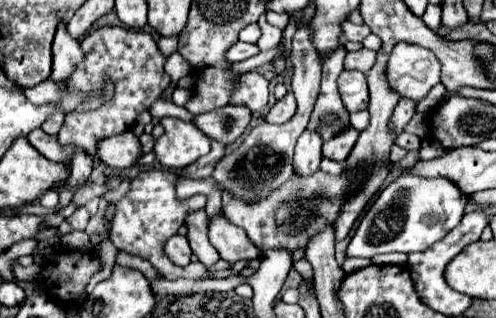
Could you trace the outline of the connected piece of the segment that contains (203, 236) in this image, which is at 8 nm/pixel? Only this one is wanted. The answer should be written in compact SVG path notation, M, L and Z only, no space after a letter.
M196 211L190 217L186 217L188 225L188 241L194 251L194 255L204 263L206 267L212 267L214 263L220 261L218 251L210 245L208 241L208 215L206 211Z

